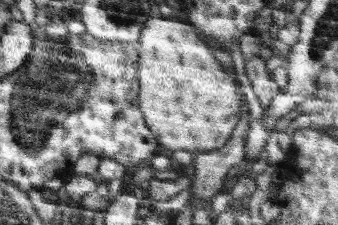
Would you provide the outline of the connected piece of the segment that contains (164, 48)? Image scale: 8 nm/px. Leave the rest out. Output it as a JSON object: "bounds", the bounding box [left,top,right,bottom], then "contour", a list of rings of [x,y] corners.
{"bounds":[137,17,241,152],"contour":[[[177,17],[151,18],[144,25],[145,34],[140,34],[141,50],[141,98],[137,107],[145,110],[144,122],[149,122],[149,130],[161,138],[161,144],[171,150],[189,150],[189,152],[209,152],[221,148],[231,130],[235,128],[241,112],[239,94],[229,74],[223,72],[223,66],[207,48],[205,40],[196,27]]]}

